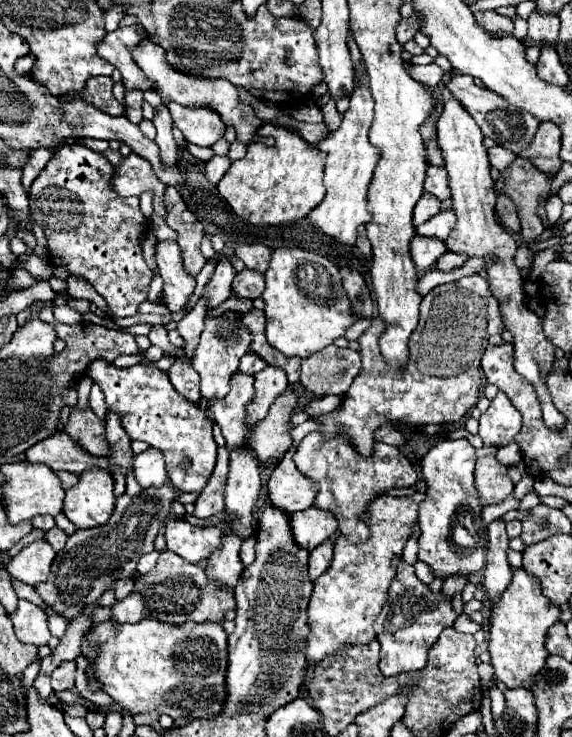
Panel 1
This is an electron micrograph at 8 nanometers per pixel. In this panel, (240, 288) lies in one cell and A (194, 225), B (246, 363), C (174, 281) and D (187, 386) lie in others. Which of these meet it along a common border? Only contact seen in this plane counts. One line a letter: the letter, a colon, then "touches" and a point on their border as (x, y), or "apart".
A: apart
B: apart
C: apart
D: apart

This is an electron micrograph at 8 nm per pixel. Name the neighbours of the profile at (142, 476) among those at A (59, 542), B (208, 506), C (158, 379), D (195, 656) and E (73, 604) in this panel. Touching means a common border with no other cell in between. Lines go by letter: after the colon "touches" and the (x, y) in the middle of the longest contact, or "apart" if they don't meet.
A: apart
B: apart
C: touches (163, 459)
D: apart
E: touches (155, 486)

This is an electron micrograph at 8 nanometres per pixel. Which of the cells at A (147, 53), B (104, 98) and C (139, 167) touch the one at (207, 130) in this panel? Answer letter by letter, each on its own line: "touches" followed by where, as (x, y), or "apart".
A: touches (200, 107)
B: apart
C: apart

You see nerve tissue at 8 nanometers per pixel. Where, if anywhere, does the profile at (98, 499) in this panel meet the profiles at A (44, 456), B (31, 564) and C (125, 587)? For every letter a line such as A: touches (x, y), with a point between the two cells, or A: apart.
A: touches (95, 467)
B: apart
C: apart

